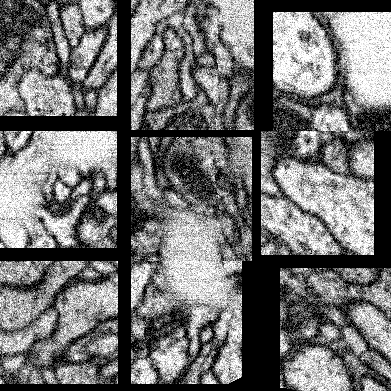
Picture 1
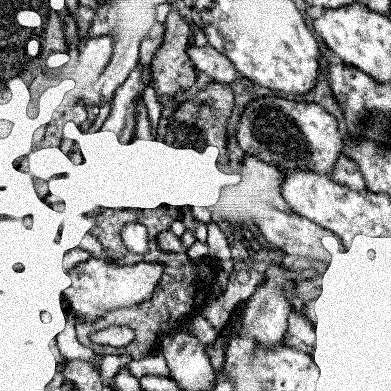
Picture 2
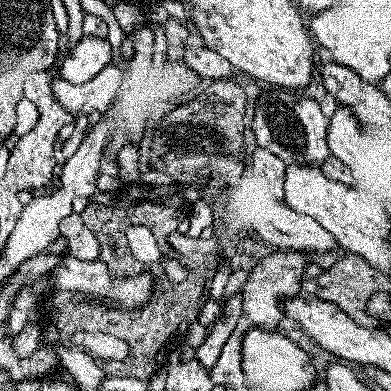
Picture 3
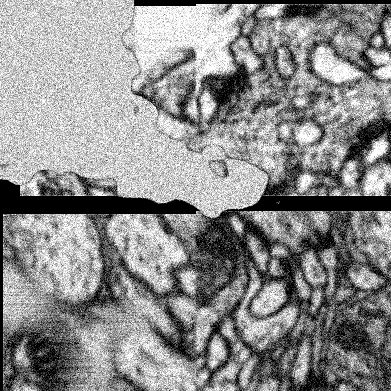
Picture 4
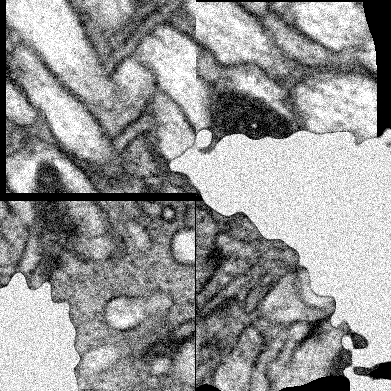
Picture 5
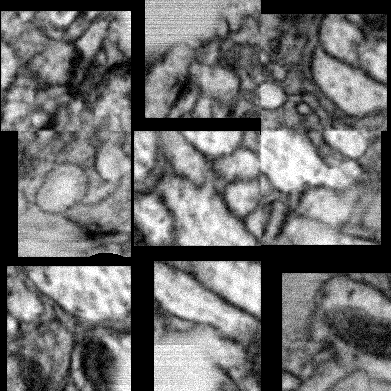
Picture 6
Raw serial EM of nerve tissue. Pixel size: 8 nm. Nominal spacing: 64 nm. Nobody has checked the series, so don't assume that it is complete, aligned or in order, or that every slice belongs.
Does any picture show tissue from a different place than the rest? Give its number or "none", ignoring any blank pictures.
none

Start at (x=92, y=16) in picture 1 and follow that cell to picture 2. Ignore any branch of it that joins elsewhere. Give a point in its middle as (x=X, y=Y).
(x=107, y=18)

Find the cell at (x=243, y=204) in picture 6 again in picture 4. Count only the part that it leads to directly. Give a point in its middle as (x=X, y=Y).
(x=189, y=311)

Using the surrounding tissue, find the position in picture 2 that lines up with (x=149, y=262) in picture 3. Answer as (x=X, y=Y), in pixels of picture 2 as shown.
(x=144, y=258)

